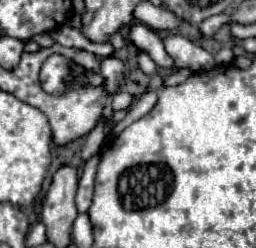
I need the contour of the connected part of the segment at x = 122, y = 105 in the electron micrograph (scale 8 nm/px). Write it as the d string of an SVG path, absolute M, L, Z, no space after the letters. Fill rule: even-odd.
M118 91L114 97L112 97L112 107L114 111L120 111L120 109L128 109L132 103L132 95L130 93L124 93L124 91Z

